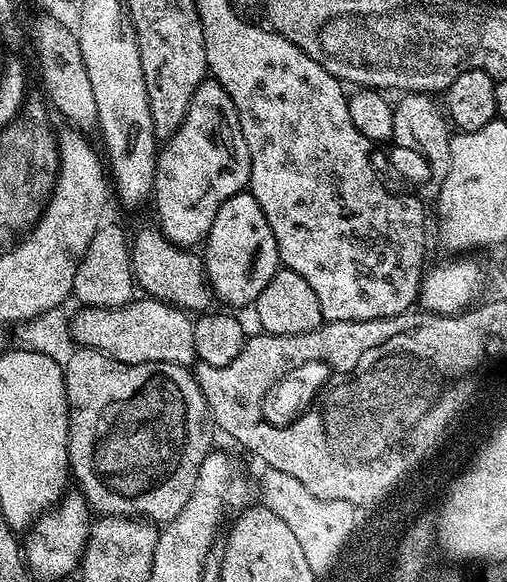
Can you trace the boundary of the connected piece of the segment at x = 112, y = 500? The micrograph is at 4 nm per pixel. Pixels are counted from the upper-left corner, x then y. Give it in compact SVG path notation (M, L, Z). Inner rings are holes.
M81 347L73 352L68 363L63 364L63 368L64 388L68 398L68 465L75 486L97 516L127 515L130 519L141 518L156 525L169 523L171 519L178 517L178 513L182 513L182 505L186 505L186 501L190 501L190 493L194 493L194 481L198 477L198 469L214 447L214 443L212 443L212 431L214 432L212 416L208 413L206 397L202 397L202 389L196 383L195 374L189 368L180 367L176 363L130 365L112 359L109 355L104 355L89 347Z

